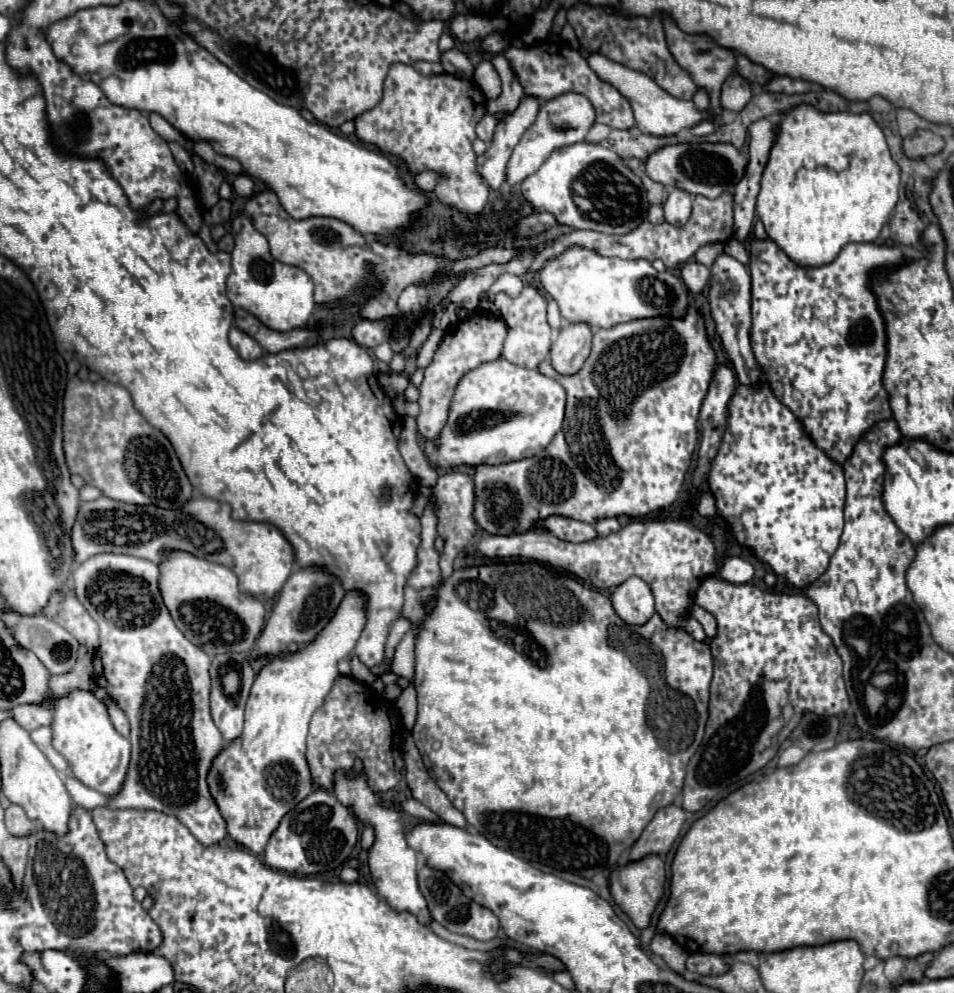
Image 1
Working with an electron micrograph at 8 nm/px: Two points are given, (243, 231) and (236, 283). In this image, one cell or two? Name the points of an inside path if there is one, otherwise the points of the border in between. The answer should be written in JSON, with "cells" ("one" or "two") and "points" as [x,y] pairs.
{"cells":"one","points":[[239,278]]}

